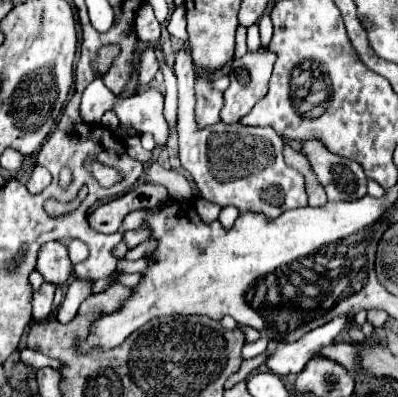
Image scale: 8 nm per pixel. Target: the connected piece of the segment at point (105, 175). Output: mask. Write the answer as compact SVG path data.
M93 163L91 171L93 171L95 179L99 181L99 185L103 185L103 187L111 187L119 181L119 173L113 167L103 167L99 163Z

